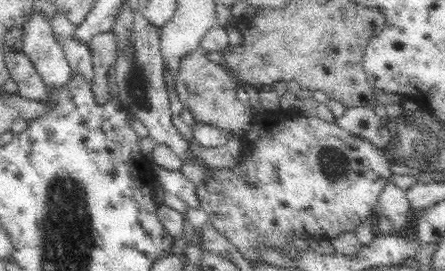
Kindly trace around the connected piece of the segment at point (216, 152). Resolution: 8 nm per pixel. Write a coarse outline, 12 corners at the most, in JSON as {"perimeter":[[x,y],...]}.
{"perimeter":[[233,135],[224,146],[200,146],[186,141],[194,155],[216,169],[232,168],[243,151],[241,138]]}

